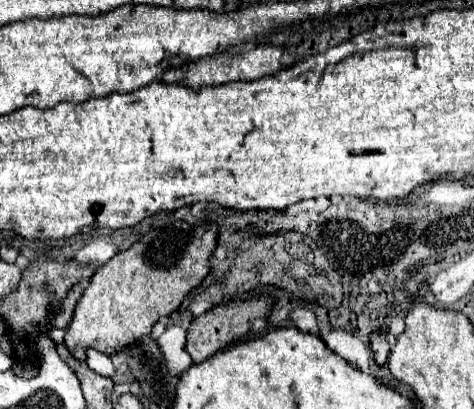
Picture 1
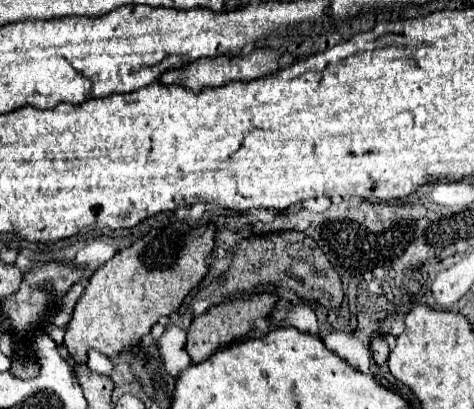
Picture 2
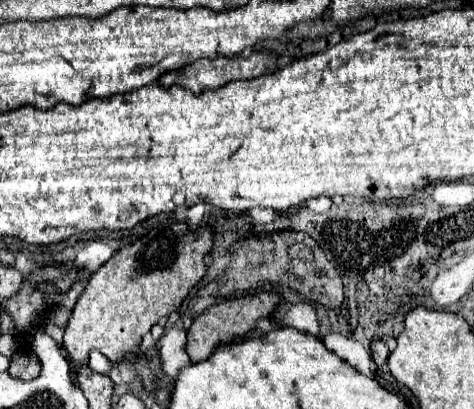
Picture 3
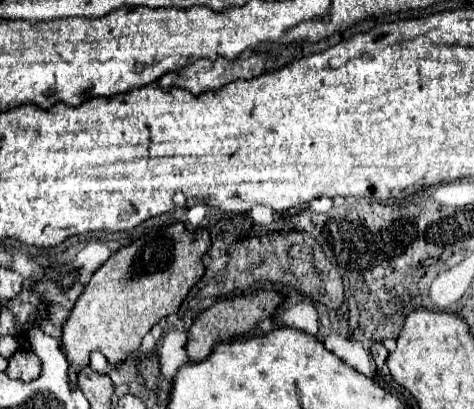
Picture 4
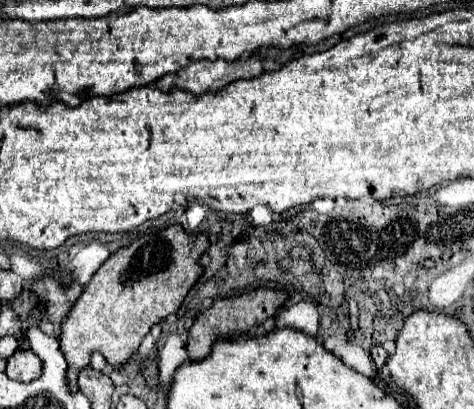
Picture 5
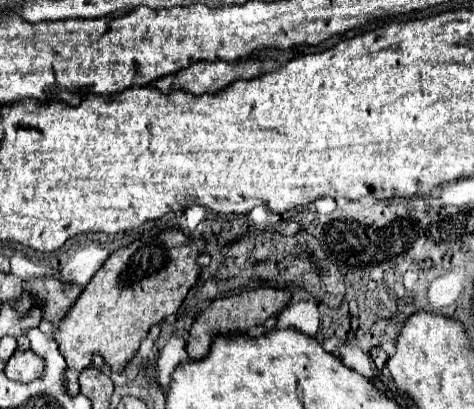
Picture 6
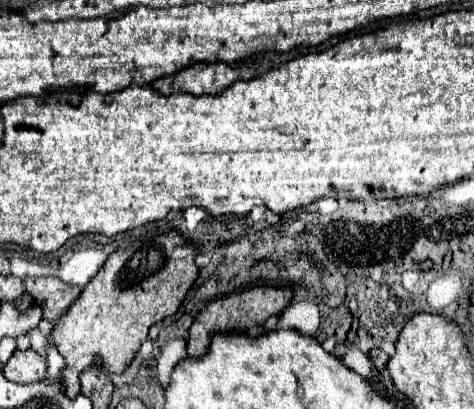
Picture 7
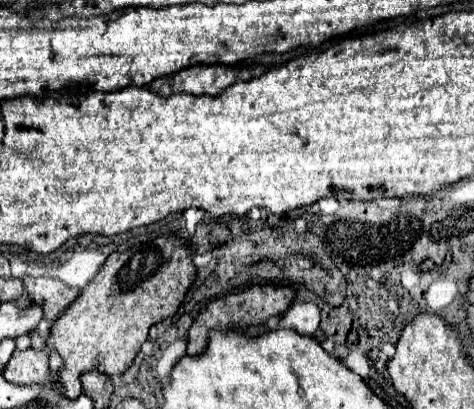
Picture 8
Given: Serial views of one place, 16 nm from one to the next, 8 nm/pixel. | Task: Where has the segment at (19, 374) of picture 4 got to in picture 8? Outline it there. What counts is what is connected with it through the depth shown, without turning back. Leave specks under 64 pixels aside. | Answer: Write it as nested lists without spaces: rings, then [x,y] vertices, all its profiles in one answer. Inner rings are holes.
[[[14,350],[10,362],[4,368],[4,378],[14,384],[48,382],[48,354],[38,350]]]

